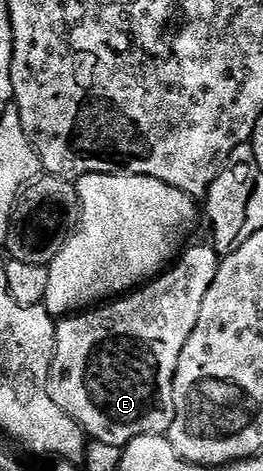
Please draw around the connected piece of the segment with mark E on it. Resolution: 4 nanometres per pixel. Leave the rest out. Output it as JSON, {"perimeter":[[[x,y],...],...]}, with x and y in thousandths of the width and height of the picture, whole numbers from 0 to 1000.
{"perimeter":[[[711,522],[673,544],[658,563],[635,567],[612,584],[574,592],[567,601],[437,633],[430,639],[407,639],[354,656],[300,660],[217,679],[205,696],[205,764],[190,777],[183,834],[198,843],[198,851],[213,851],[213,860],[228,860],[228,868],[243,868],[243,877],[259,877],[259,885],[274,885],[312,904],[331,926],[430,949],[475,951],[506,932],[536,924],[631,924],[643,917],[662,892],[662,803],[684,766],[684,749],[700,741],[715,715],[730,715],[730,699],[745,699],[745,682],[760,682],[760,648],[776,648],[776,628],[791,622],[791,605],[806,605],[806,597],[821,597],[833,556],[837,544],[810,522]]]}

